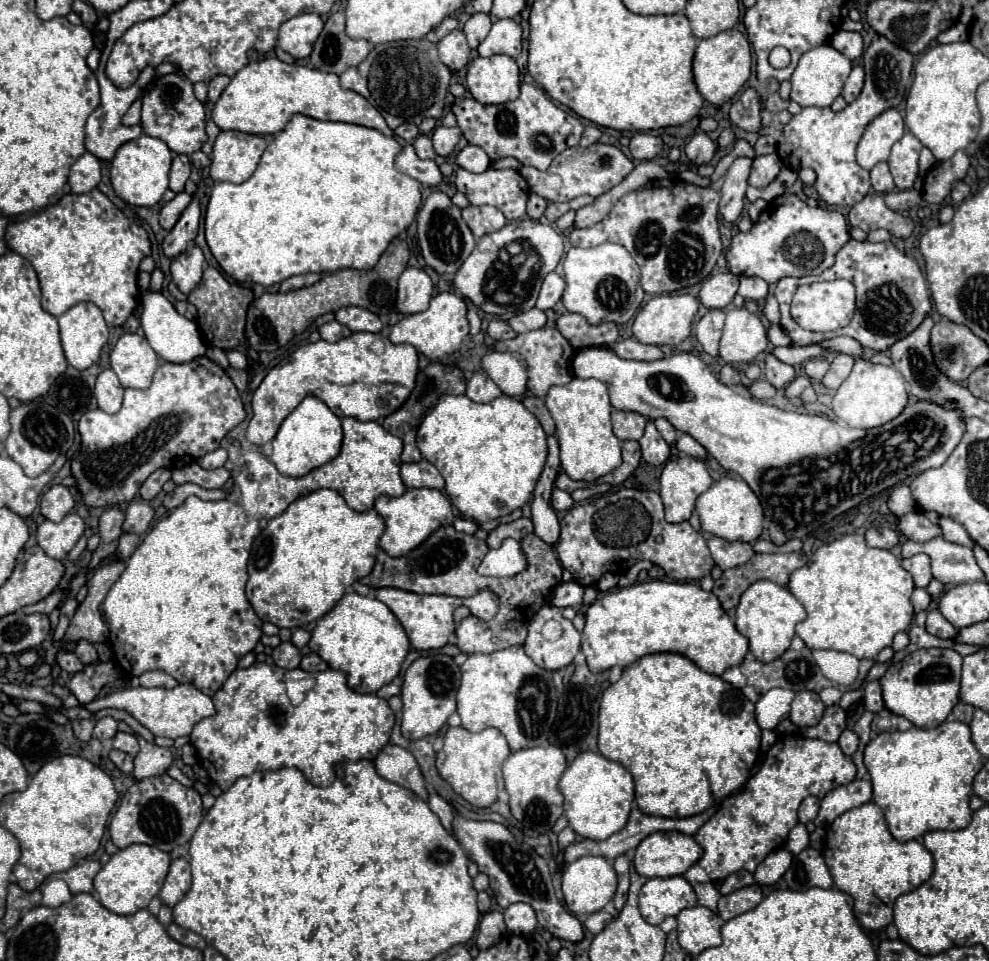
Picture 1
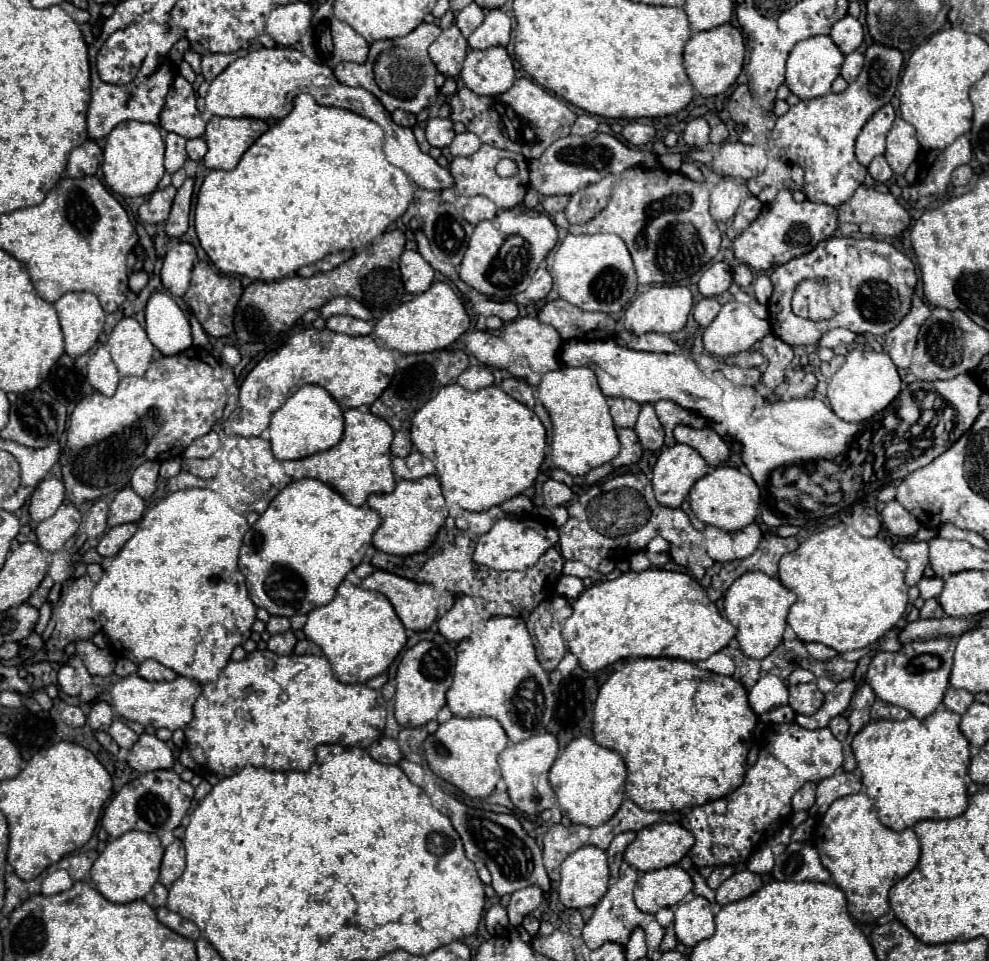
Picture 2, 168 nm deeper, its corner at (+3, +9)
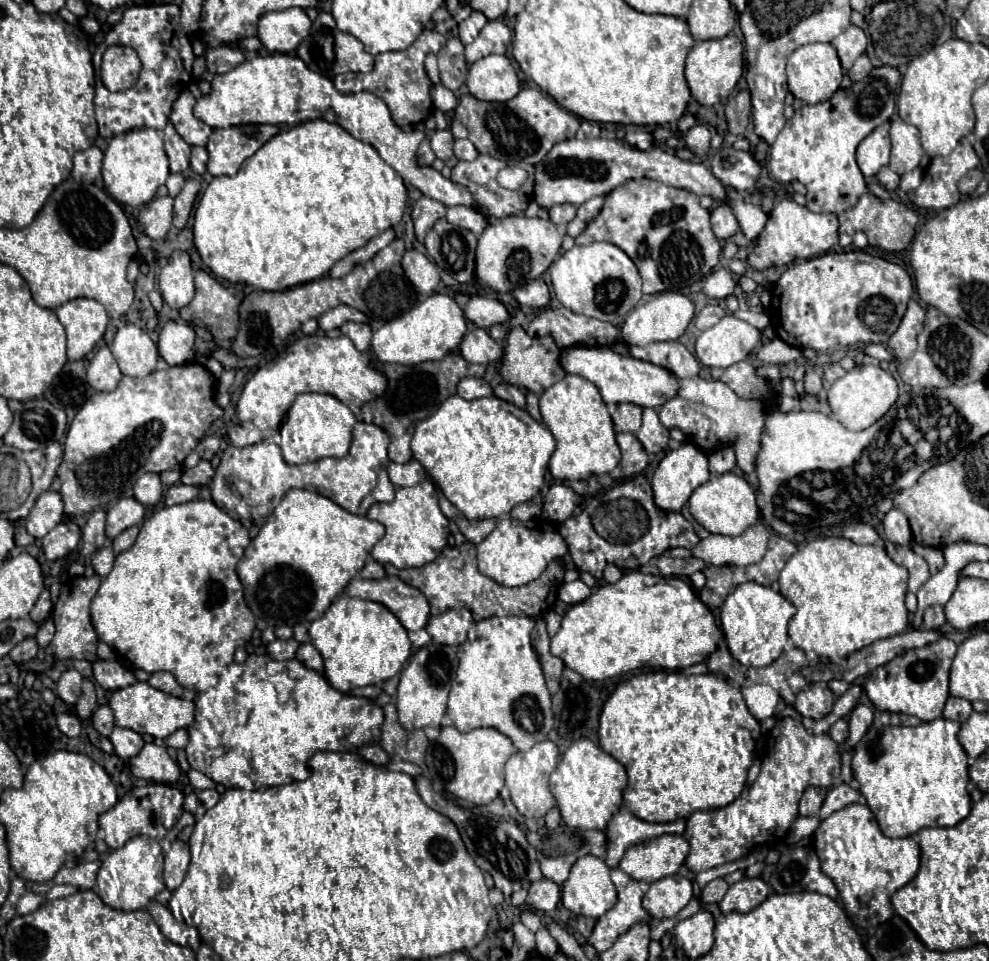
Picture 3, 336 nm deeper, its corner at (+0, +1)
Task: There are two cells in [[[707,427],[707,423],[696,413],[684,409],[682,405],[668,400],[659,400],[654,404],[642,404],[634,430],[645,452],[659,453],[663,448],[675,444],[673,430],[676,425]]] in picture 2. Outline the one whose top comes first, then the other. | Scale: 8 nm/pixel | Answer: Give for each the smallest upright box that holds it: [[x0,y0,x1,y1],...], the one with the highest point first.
[[654,400,707,448],[634,404,666,454]]

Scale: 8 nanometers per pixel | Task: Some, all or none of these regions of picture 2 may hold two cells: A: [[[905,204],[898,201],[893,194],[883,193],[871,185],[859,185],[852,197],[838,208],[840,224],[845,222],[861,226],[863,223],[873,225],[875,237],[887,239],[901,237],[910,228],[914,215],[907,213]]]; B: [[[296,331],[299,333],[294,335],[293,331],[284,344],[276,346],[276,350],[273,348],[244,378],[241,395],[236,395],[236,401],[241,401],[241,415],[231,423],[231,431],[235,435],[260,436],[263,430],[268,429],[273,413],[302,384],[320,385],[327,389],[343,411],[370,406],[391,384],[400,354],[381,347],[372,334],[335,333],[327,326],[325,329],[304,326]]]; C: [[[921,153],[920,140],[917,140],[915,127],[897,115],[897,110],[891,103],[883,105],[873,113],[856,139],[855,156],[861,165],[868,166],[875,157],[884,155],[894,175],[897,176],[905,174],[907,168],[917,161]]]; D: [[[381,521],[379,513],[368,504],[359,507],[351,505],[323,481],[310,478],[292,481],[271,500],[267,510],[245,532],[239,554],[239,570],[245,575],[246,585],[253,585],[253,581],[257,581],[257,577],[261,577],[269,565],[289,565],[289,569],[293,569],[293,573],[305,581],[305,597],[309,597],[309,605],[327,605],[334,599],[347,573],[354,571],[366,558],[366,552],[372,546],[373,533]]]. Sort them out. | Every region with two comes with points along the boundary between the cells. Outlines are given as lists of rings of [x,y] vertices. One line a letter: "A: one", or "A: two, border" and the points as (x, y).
A: one
B: one
C: two, border (897, 115), (886, 132), (884, 154)
D: one

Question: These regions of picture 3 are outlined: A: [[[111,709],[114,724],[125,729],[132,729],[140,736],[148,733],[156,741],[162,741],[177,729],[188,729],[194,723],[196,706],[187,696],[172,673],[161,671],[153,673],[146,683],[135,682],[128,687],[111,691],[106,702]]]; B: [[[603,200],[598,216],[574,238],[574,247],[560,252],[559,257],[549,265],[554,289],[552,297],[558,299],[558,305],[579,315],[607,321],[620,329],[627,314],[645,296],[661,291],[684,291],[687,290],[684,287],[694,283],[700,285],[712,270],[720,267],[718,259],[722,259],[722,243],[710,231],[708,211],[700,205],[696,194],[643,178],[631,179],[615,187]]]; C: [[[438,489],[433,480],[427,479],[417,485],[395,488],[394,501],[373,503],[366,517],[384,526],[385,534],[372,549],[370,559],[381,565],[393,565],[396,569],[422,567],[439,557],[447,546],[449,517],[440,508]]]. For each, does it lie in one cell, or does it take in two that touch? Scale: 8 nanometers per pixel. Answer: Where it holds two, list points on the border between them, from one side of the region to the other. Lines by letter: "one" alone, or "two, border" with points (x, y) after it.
A: two, border (146, 682), (169, 694), (182, 697), (187, 696)
B: two, border (575, 245), (596, 241), (615, 244), (637, 270), (644, 296)
C: one

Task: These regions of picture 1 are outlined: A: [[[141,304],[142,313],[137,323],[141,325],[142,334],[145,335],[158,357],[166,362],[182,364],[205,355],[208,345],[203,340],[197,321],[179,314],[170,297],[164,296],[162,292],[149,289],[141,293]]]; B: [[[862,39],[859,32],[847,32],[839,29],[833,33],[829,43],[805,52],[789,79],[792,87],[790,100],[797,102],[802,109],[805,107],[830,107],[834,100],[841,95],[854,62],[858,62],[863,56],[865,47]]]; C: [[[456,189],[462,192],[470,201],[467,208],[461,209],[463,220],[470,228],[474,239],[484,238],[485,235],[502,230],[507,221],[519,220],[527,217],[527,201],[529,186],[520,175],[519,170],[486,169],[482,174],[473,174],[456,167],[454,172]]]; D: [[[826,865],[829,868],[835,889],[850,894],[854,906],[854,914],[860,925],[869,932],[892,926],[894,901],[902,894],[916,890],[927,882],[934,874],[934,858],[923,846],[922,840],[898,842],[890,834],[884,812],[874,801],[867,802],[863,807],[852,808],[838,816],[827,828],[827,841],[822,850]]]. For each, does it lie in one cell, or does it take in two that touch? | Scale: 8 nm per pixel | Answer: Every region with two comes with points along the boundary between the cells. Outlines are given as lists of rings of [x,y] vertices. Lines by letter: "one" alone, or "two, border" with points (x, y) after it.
A: one
B: two, border (829, 42), (841, 52), (853, 62)
C: two, border (470, 205), (493, 205), (507, 220)
D: one

